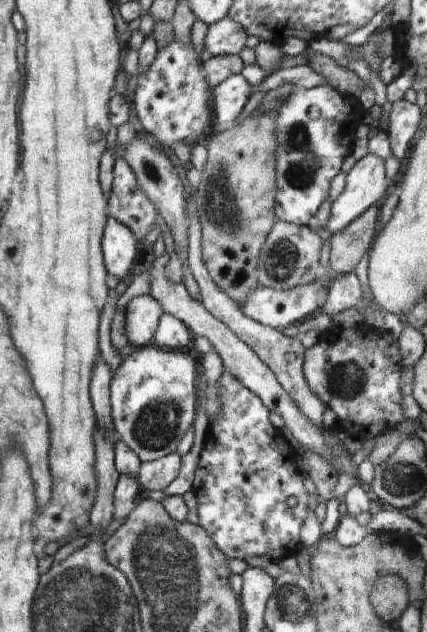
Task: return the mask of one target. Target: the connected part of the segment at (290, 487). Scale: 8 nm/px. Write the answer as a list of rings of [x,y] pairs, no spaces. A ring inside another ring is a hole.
[[[224,370],[220,376],[216,388],[220,410],[210,418],[191,487],[197,498],[198,525],[204,527],[227,558],[245,560],[250,556],[262,556],[269,560],[282,560],[290,556],[300,544],[300,526],[306,518],[308,502],[304,480],[296,470],[288,442],[280,434],[280,429],[270,422],[271,412],[262,404],[262,400],[228,370]],[[290,496],[298,498],[292,508],[286,504]]]

